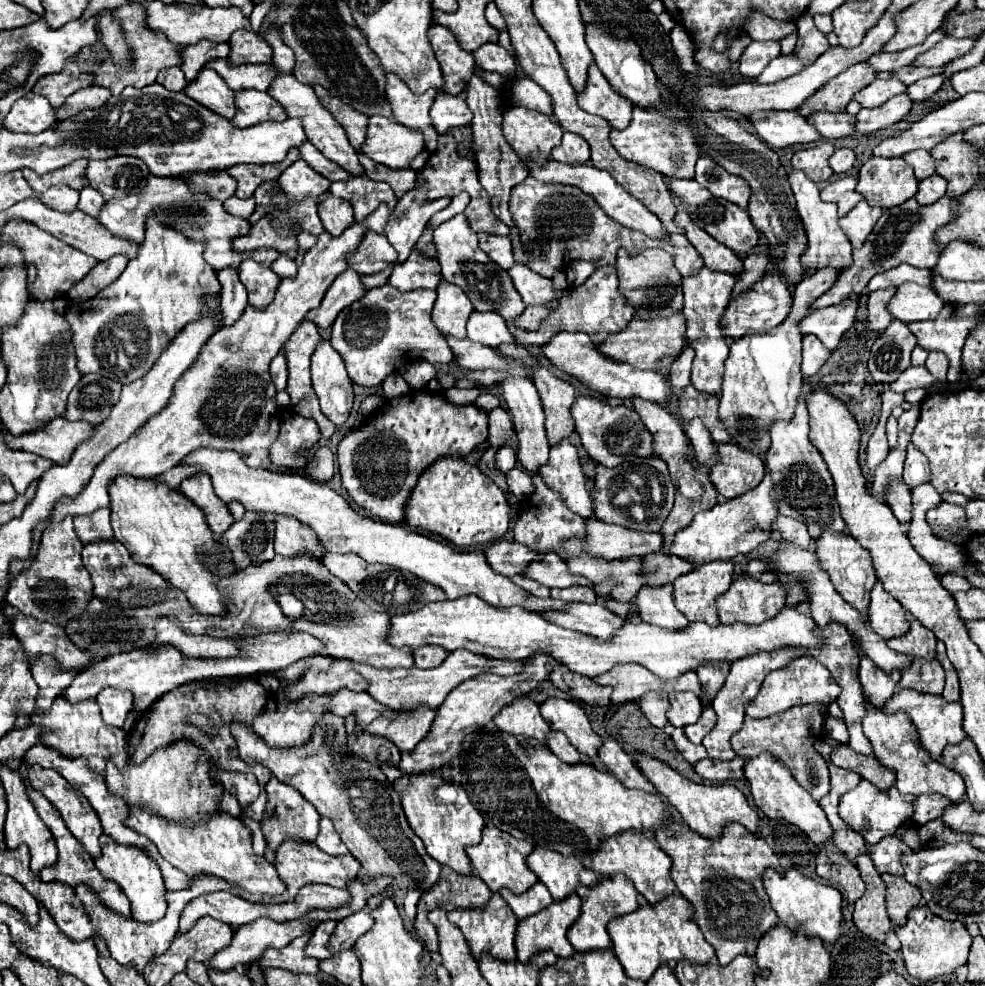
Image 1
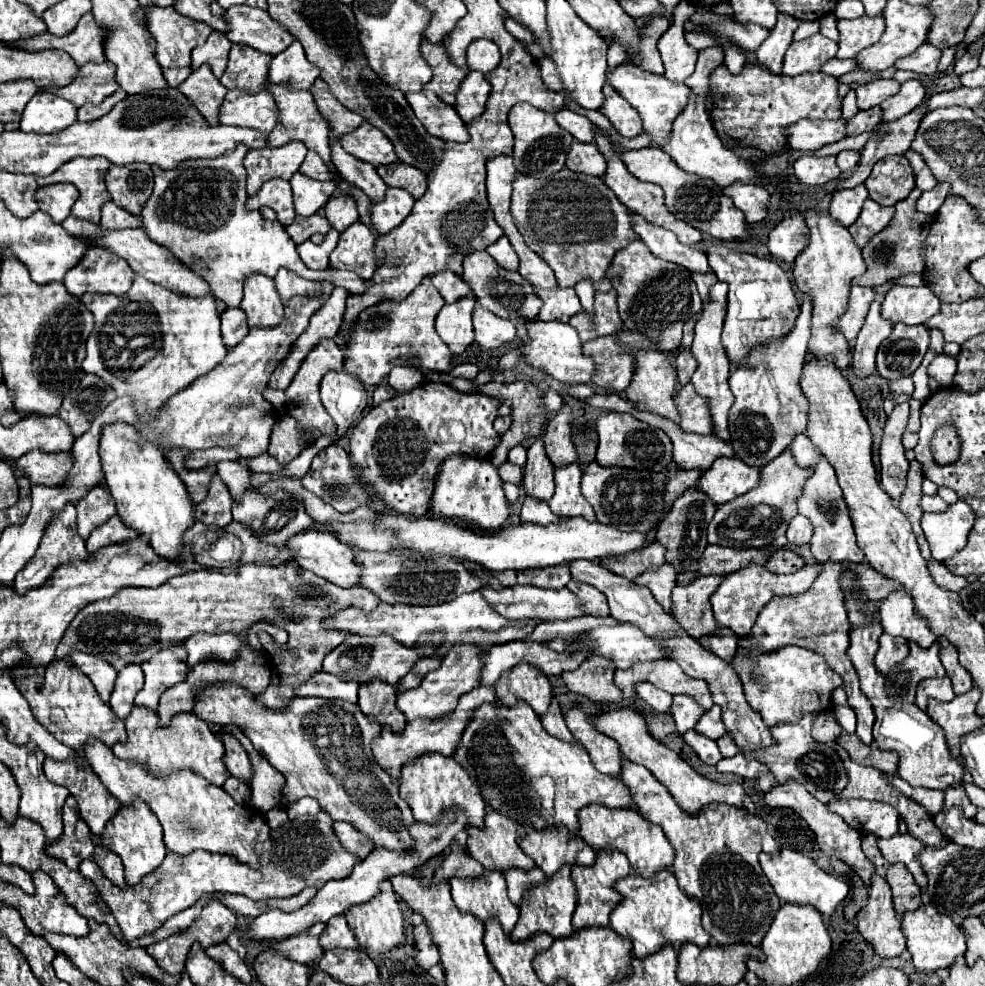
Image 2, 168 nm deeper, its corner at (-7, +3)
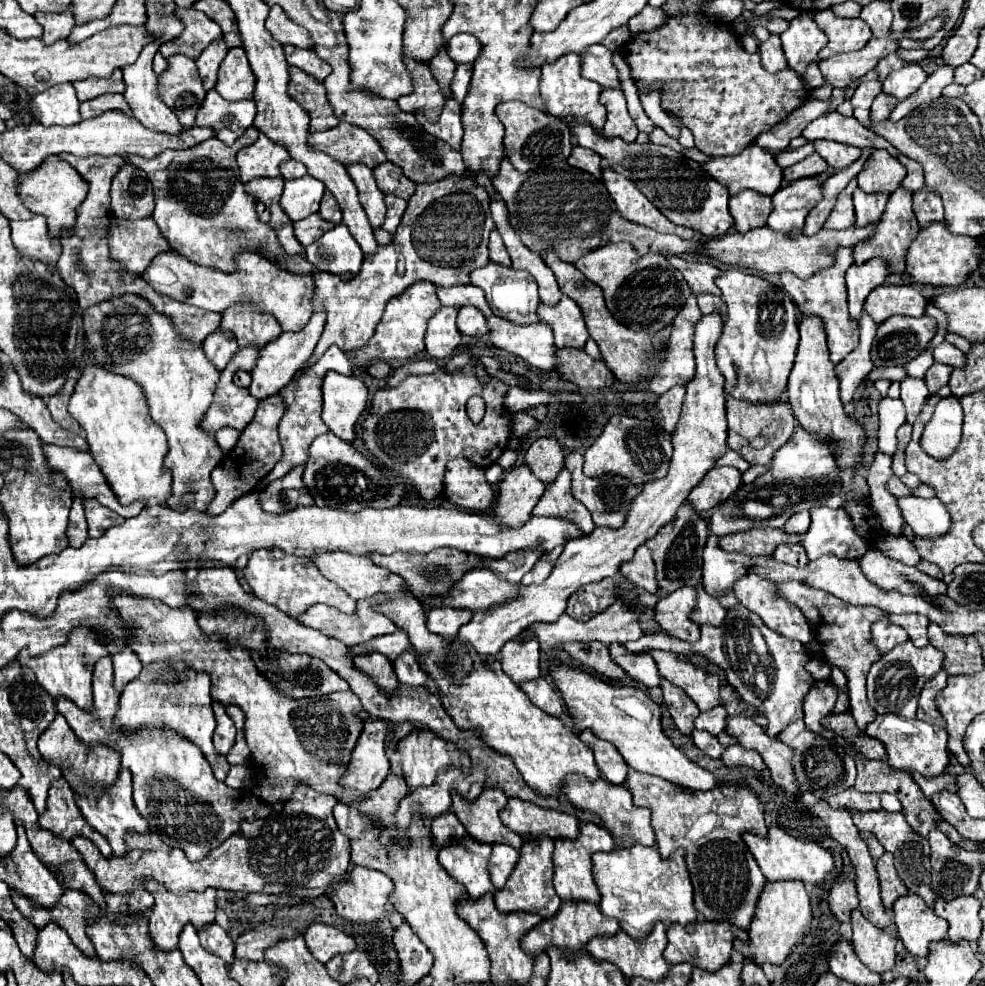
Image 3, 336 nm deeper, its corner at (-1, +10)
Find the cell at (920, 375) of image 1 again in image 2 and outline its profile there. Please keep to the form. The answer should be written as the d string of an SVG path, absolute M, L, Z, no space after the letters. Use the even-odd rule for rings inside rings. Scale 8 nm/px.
M937 355L933 359L933 363L929 365L929 377L937 379L941 383L941 387L947 387L953 383L955 377L955 357L949 355Z

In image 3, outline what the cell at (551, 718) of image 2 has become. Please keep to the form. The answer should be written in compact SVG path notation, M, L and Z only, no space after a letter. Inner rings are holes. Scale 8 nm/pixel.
M537 678L537 682L527 682L525 686L521 686L521 690L543 712L547 712L551 716L557 716L557 718L563 714L563 704L561 704L557 692L547 684L545 678Z

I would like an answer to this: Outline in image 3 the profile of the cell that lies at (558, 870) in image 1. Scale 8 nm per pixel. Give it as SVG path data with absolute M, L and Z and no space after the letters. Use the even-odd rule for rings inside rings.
M519 798L507 802L507 808L501 810L501 822L527 840L537 840L539 836L577 840L581 824L573 814L541 808L531 802L521 802Z

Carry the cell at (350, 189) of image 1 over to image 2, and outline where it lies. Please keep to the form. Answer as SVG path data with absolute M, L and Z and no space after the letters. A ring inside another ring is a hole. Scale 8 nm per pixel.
M387 189L387 195L381 203L371 205L371 221L379 233L389 233L397 225L405 221L405 217L411 213L411 205L415 199L403 191L403 189Z

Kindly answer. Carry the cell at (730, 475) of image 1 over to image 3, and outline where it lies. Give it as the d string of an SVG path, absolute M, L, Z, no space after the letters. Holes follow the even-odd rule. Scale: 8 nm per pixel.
M715 466L711 468L705 478L691 490L689 500L697 512L711 510L725 498L729 498L741 484L741 472L731 466Z

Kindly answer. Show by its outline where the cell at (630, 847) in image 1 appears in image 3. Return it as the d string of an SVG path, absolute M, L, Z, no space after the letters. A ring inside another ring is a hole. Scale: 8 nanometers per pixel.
M577 778L577 782L569 782L569 790L565 790L565 798L577 810L599 816L601 826L609 830L609 834L615 838L615 844L619 848L629 848L635 844L655 846L655 832L651 828L651 812L647 808L633 806L633 796L625 786L615 786L601 778L597 782L585 782L585 778Z

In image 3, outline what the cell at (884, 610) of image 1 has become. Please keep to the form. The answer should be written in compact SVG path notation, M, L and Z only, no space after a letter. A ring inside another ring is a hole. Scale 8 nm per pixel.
M889 614L889 620L895 622L897 626L901 626L901 628L905 628L907 634L909 634L909 638L911 638L911 642L913 642L915 646L923 648L923 646L929 644L929 640L927 640L929 618L925 618L925 616L921 616L921 614L903 614L903 616L899 616L899 614Z

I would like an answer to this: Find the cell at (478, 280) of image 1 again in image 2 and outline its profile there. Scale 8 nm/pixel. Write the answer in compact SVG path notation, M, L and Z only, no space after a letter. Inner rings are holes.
M473 253L469 257L465 257L463 261L463 281L467 281L473 289L475 299L489 311L493 311L497 317L501 319L535 319L539 315L541 309L541 299L537 297L535 289L529 285L529 281L525 281L517 271L507 271L503 267L499 267L489 253Z

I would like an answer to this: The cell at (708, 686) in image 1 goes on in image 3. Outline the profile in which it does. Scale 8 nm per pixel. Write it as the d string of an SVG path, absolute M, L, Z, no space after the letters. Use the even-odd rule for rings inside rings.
M699 584L699 594L697 594L697 606L693 610L691 620L697 626L709 624L709 626L721 626L725 618L725 610L721 610L721 606L717 606L717 602L713 602L713 598L709 598L709 594L705 594L705 590L701 590Z

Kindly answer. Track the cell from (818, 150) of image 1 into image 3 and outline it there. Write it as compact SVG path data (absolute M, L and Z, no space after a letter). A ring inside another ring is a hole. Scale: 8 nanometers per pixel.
M813 152L809 158L789 166L789 168L783 168L783 178L787 182L793 182L793 180L801 180L801 178L809 178L809 176L819 176L827 170L827 162L817 154Z

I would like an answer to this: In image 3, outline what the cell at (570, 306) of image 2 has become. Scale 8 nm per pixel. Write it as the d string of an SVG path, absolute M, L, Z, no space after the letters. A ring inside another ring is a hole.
M563 294L555 306L541 302L537 308L537 316L553 326L557 348L561 346L583 348L585 346L589 332L587 332L581 308L569 296Z

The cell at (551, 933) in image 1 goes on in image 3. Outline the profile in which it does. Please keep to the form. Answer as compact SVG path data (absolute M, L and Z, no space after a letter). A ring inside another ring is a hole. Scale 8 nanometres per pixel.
M551 838L541 842L541 846L537 846L537 850L533 850L533 846L529 846L529 842L523 842L523 850L521 850L517 868L509 876L505 888L495 894L495 904L497 904L499 912L503 912L503 914L531 912L531 914L539 914L541 918L553 918L559 912L561 898L557 896L555 888L553 888L553 848L555 848L555 842Z

